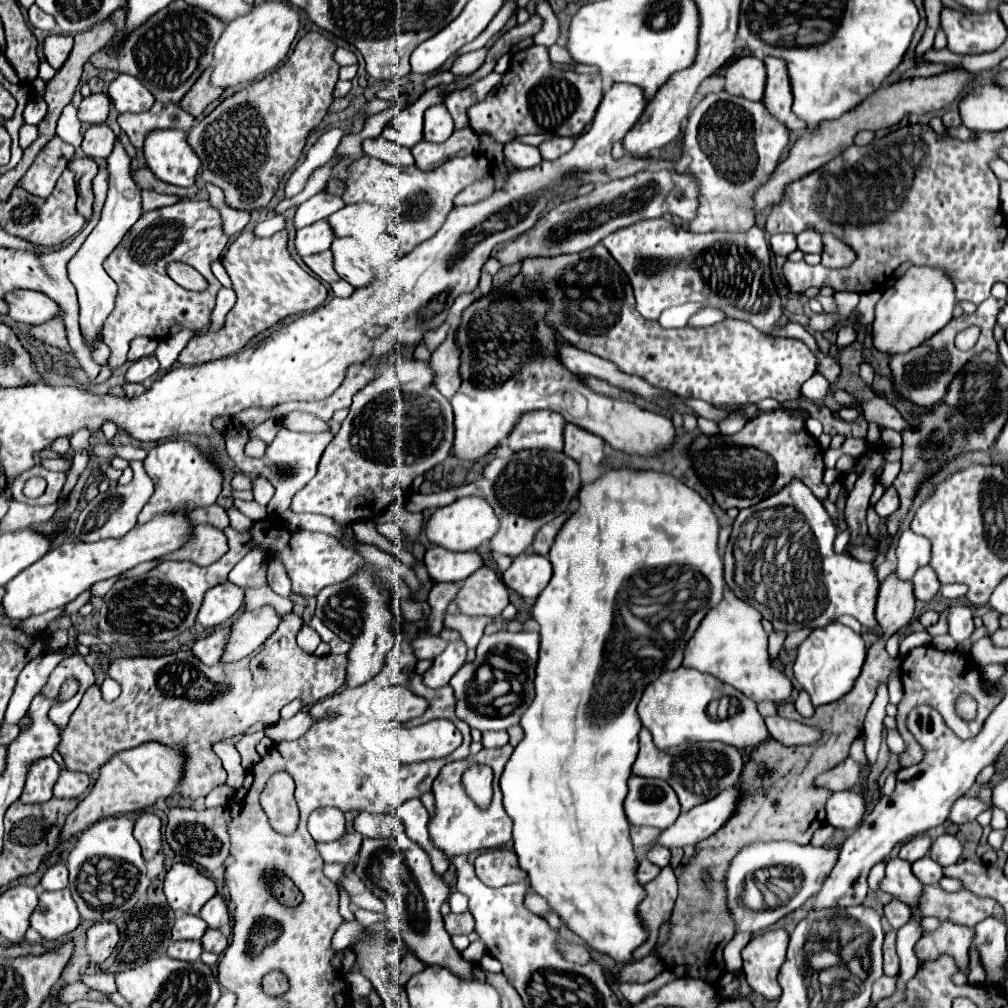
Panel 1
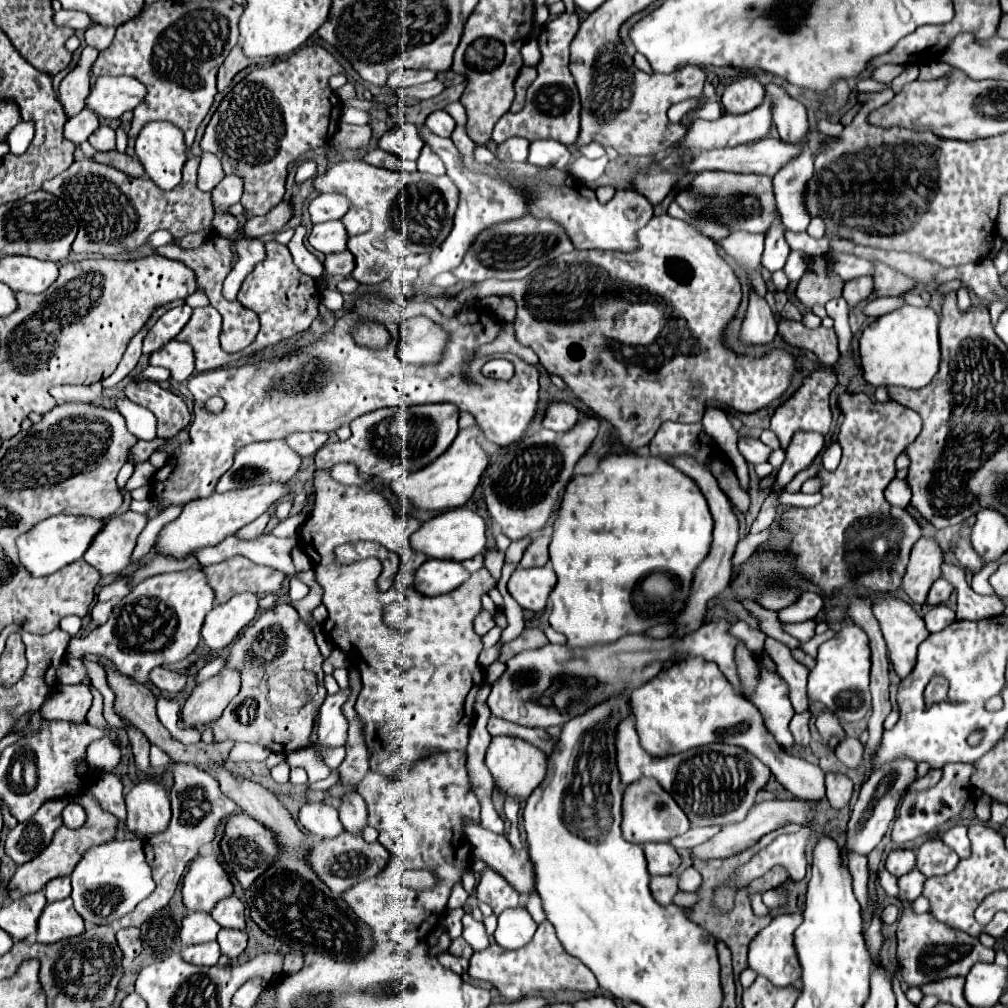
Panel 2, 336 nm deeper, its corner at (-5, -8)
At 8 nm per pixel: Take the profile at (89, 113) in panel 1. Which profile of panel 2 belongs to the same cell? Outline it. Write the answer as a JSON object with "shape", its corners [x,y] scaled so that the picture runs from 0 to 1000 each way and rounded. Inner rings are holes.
{"shape":[[[83,107],[75,115],[67,117],[67,121],[63,123],[63,137],[77,145],[83,139],[87,139],[87,135],[97,127],[97,123],[99,123],[97,115],[93,111],[89,111],[87,107]]]}

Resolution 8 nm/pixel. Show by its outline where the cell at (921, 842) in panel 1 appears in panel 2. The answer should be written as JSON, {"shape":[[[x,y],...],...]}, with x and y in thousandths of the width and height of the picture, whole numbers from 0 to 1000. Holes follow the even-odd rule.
{"shape":[[[885,843],[877,855],[879,863],[889,871],[901,867],[909,857],[909,847],[905,843]]]}

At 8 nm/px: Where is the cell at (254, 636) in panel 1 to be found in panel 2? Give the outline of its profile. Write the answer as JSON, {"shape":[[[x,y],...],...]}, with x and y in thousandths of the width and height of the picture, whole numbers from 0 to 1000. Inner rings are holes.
{"shape":[[[222,663],[212,673],[200,677],[196,683],[192,683],[188,692],[181,700],[183,722],[192,724],[194,720],[200,720],[200,736],[210,736],[210,724],[206,718],[220,710],[220,704],[236,688],[236,685],[238,669],[228,663]]]}

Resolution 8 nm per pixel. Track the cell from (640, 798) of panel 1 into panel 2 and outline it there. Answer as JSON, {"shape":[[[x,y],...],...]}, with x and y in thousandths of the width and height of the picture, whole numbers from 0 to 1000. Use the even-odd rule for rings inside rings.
{"shape":[[[635,772],[619,784],[617,794],[617,827],[621,833],[629,837],[641,835],[665,835],[669,829],[683,825],[685,815],[669,792],[649,774],[649,772]]]}

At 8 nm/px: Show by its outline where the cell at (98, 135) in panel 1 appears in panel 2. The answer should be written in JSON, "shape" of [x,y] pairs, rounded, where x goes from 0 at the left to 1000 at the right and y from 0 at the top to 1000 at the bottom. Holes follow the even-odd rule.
{"shape":[[[99,123],[91,135],[87,137],[87,141],[97,149],[97,151],[107,151],[111,147],[115,147],[115,133],[107,123]]]}

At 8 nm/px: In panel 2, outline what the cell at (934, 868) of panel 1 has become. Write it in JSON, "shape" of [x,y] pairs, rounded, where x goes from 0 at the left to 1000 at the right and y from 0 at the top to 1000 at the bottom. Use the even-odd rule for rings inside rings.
{"shape":[[[907,861],[907,863],[901,865],[899,869],[891,871],[891,881],[893,881],[891,891],[893,891],[893,893],[907,895],[907,893],[915,887],[917,875],[919,875],[919,869],[915,869],[915,865],[911,865],[911,863]]]}

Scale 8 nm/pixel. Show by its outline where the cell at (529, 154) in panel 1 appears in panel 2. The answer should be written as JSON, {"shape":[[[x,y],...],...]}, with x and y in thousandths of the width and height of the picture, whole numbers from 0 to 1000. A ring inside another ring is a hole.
{"shape":[[[504,137],[492,147],[494,159],[510,159],[520,161],[524,157],[524,145],[526,141],[522,137]]]}

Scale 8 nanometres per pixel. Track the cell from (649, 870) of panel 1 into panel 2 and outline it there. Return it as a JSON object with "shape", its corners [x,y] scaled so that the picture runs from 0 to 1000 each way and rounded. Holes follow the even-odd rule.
{"shape":[[[669,867],[665,869],[649,869],[645,873],[645,883],[647,883],[647,889],[653,897],[657,899],[663,899],[669,891],[669,887],[673,885],[673,871]]]}

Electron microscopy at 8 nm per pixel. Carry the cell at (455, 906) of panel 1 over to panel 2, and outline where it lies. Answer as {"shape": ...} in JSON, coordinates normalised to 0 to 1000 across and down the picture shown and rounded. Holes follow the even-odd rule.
{"shape":[[[540,913],[534,919],[530,933],[516,942],[500,942],[494,937],[486,937],[478,944],[470,944],[470,948],[466,950],[464,966],[472,972],[486,974],[502,994],[512,994],[512,992],[518,992],[524,988],[552,986],[552,984],[560,984],[560,982],[563,982],[563,984],[567,984],[567,982],[591,984],[593,982],[593,974],[591,974],[589,966],[571,948],[565,948],[558,940],[558,937],[552,929],[552,923],[544,913]]]}

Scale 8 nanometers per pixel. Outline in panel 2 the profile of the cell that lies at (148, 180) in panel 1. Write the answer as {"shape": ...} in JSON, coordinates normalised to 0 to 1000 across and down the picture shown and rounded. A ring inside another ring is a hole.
{"shape":[[[117,149],[95,151],[91,157],[93,157],[95,161],[113,165],[113,167],[117,167],[117,169],[121,169],[121,171],[133,175],[133,177],[137,177],[137,175],[143,173],[143,167],[141,167],[141,163],[139,163],[135,157],[131,157],[131,155],[127,155],[127,153],[121,153],[121,151],[117,151]]]}

